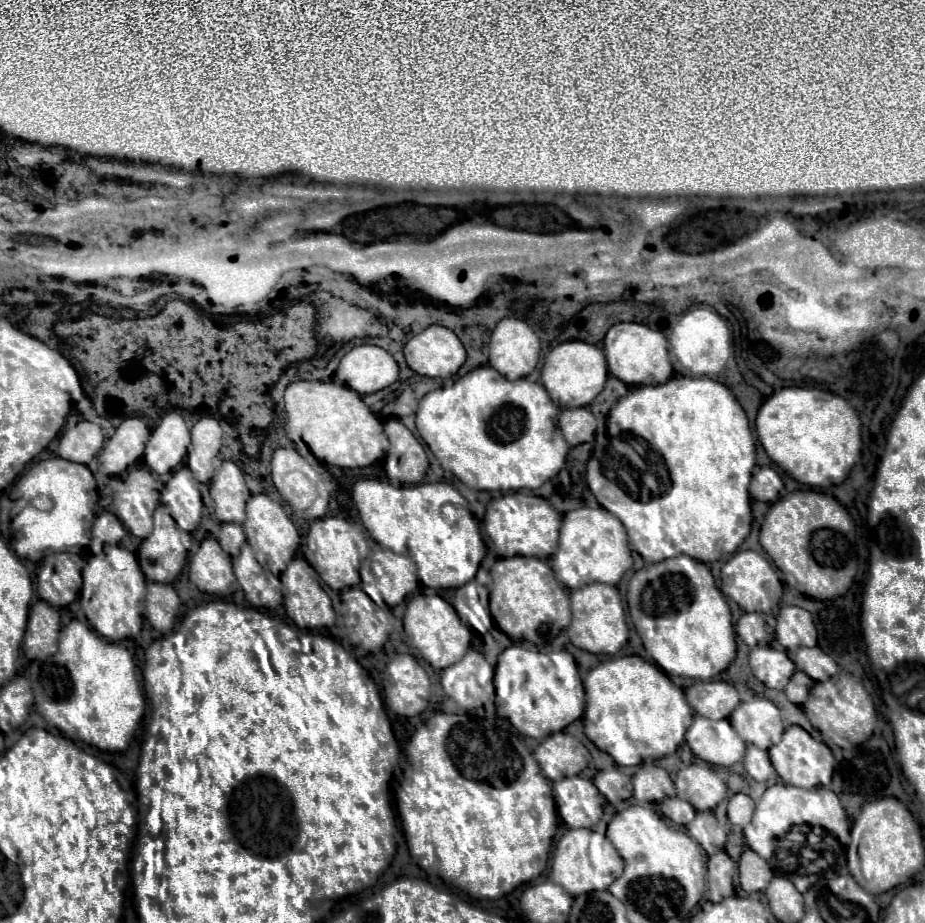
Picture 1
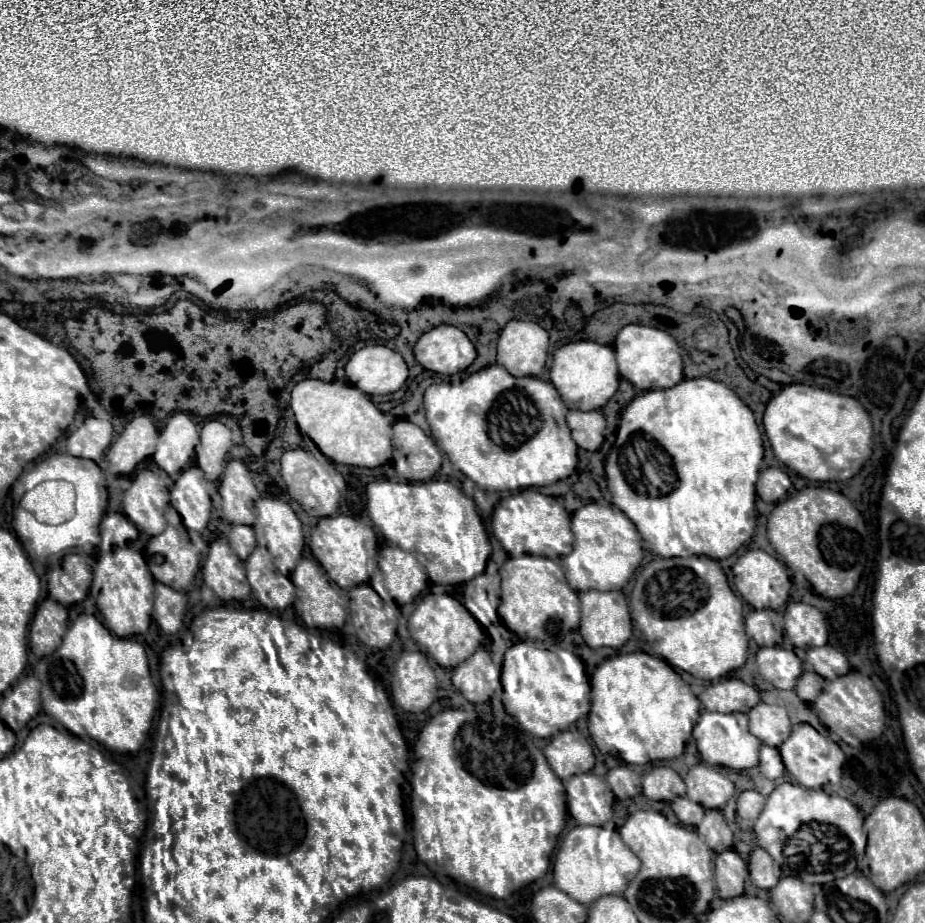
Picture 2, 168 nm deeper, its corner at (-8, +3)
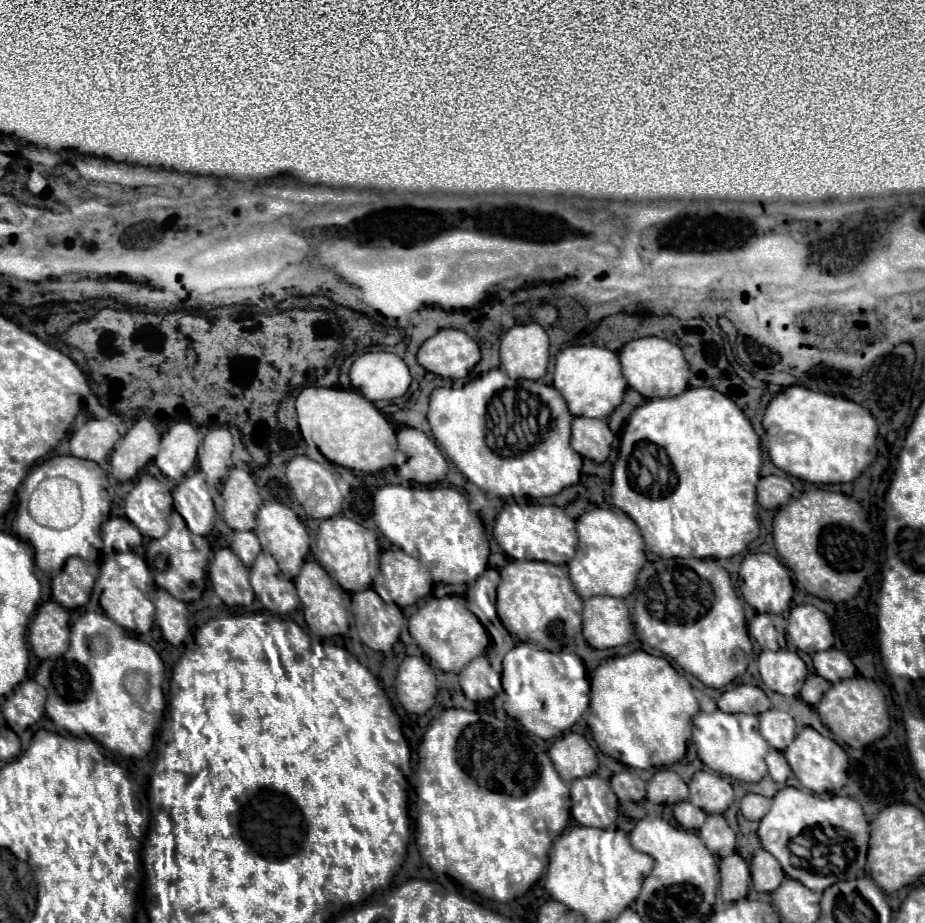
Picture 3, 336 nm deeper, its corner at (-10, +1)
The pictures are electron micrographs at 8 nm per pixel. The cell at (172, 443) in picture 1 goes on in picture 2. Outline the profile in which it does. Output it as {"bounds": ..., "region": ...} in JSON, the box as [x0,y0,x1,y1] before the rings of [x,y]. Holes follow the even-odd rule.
{"bounds":[154,412,198,474],"region":[[[176,412],[170,416],[158,438],[154,462],[164,472],[176,474],[190,462],[196,444],[198,444],[196,424],[190,420],[188,414]]]}

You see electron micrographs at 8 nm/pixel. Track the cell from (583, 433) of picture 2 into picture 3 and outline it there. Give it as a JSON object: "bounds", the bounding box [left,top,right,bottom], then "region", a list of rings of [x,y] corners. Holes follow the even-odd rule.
{"bounds":[572,418,614,462],"region":[[[574,418],[572,422],[572,448],[594,462],[604,462],[610,454],[614,434],[606,420],[600,418]]]}

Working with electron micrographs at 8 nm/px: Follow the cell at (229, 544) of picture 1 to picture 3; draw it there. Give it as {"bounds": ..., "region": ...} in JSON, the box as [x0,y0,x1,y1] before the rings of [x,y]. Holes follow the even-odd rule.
{"bounds":[230,532,260,566],"region":[[[234,532],[234,540],[232,540],[230,548],[236,552],[236,556],[246,566],[252,566],[258,552],[260,552],[260,542],[254,532]]]}

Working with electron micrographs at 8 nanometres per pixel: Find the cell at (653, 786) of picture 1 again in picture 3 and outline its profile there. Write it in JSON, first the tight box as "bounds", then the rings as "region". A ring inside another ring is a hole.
{"bounds":[646,770,688,804],"region":[[[658,770],[648,782],[646,800],[654,804],[676,804],[680,800],[688,800],[688,786],[676,772]]]}

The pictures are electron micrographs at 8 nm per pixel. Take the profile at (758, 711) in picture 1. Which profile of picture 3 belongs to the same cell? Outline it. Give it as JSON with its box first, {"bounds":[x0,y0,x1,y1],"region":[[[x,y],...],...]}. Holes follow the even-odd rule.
{"bounds":[758,710,794,750],"region":[[[766,710],[760,716],[760,726],[758,732],[762,734],[762,738],[776,750],[784,750],[788,748],[788,744],[794,740],[794,720],[788,712],[782,710]]]}

